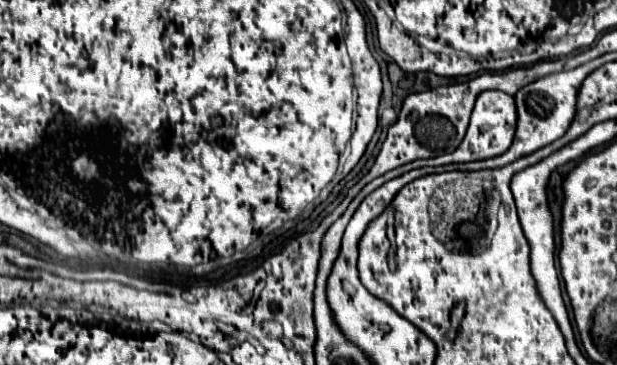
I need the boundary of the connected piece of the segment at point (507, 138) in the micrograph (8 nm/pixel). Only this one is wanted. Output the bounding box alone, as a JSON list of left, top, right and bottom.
[399,91,515,175]

